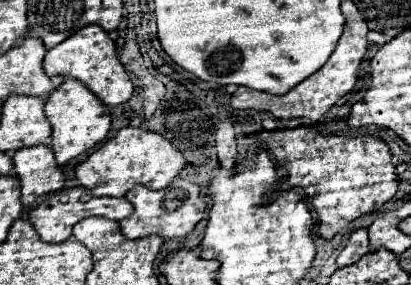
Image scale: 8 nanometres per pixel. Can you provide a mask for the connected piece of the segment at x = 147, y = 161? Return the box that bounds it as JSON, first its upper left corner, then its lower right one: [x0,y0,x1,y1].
[76,127,186,197]

